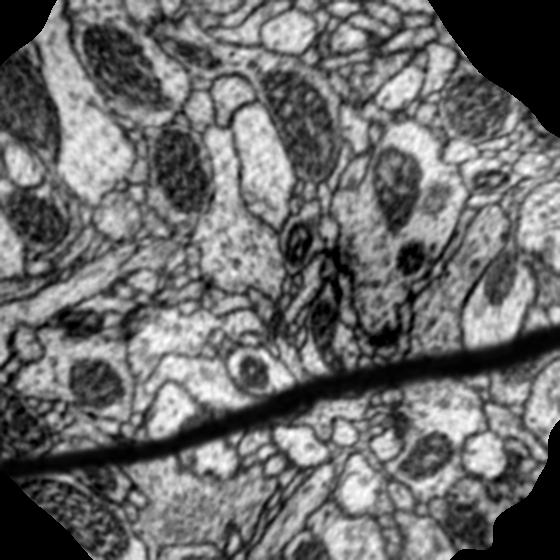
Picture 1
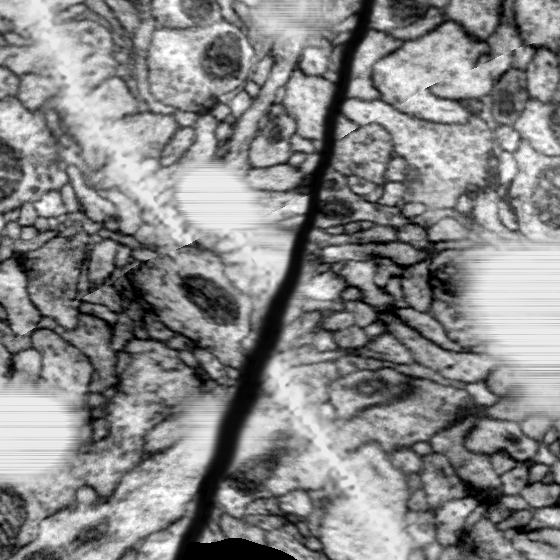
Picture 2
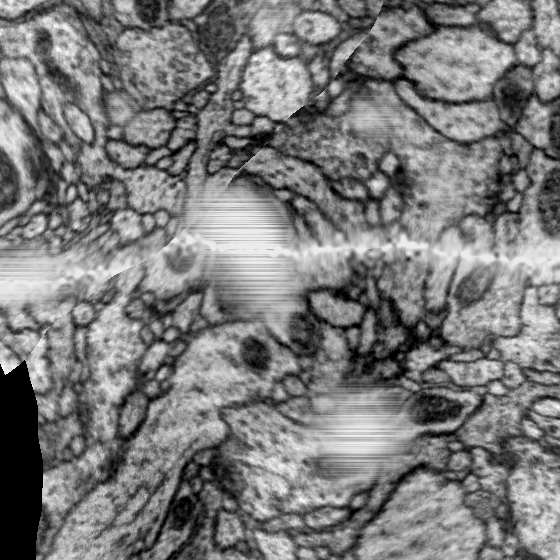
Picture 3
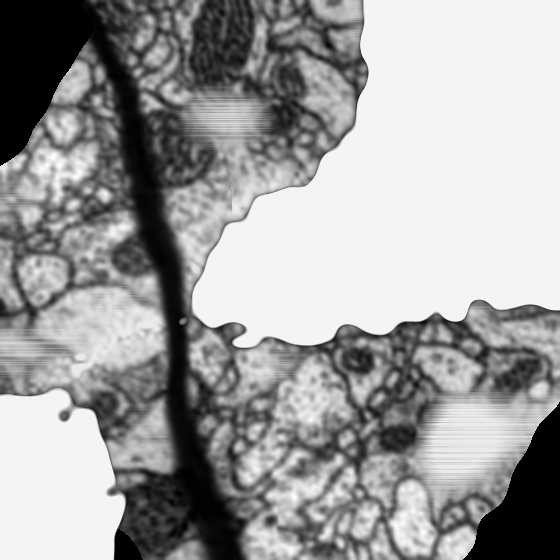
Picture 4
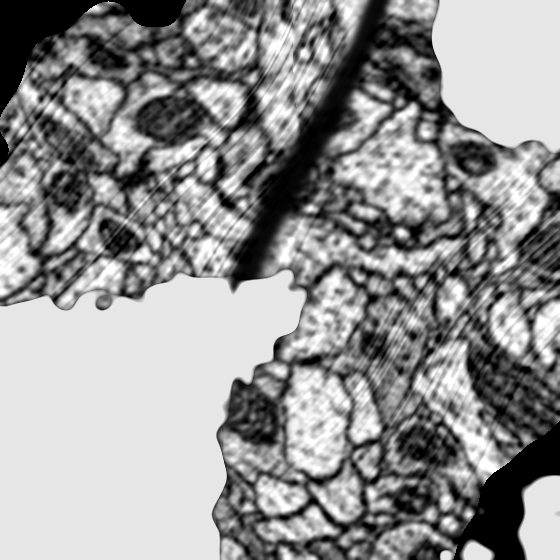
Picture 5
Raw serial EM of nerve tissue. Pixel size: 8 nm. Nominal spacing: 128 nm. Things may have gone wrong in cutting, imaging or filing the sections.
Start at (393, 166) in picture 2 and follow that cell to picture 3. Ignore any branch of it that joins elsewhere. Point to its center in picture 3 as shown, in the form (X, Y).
(378, 185)

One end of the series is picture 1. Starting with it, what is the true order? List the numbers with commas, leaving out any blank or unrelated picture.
1, 5, 4, 3, 2

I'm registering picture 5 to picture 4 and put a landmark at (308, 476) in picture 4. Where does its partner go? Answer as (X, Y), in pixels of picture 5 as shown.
(488, 160)

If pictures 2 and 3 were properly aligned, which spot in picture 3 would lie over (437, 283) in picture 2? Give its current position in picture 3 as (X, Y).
(450, 301)

